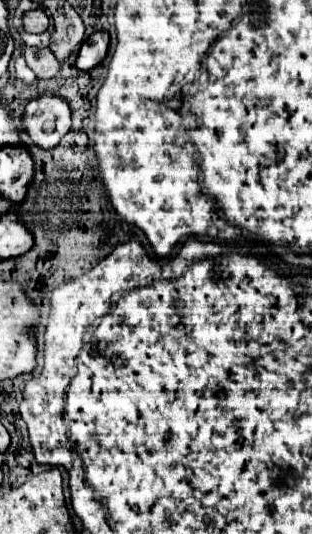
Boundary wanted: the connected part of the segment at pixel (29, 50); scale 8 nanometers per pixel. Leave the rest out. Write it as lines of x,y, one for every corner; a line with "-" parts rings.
26,47
24,57
28,67
36,73
38,79
52,79
54,71
58,67
56,57
52,55
50,49
38,49
38,47

